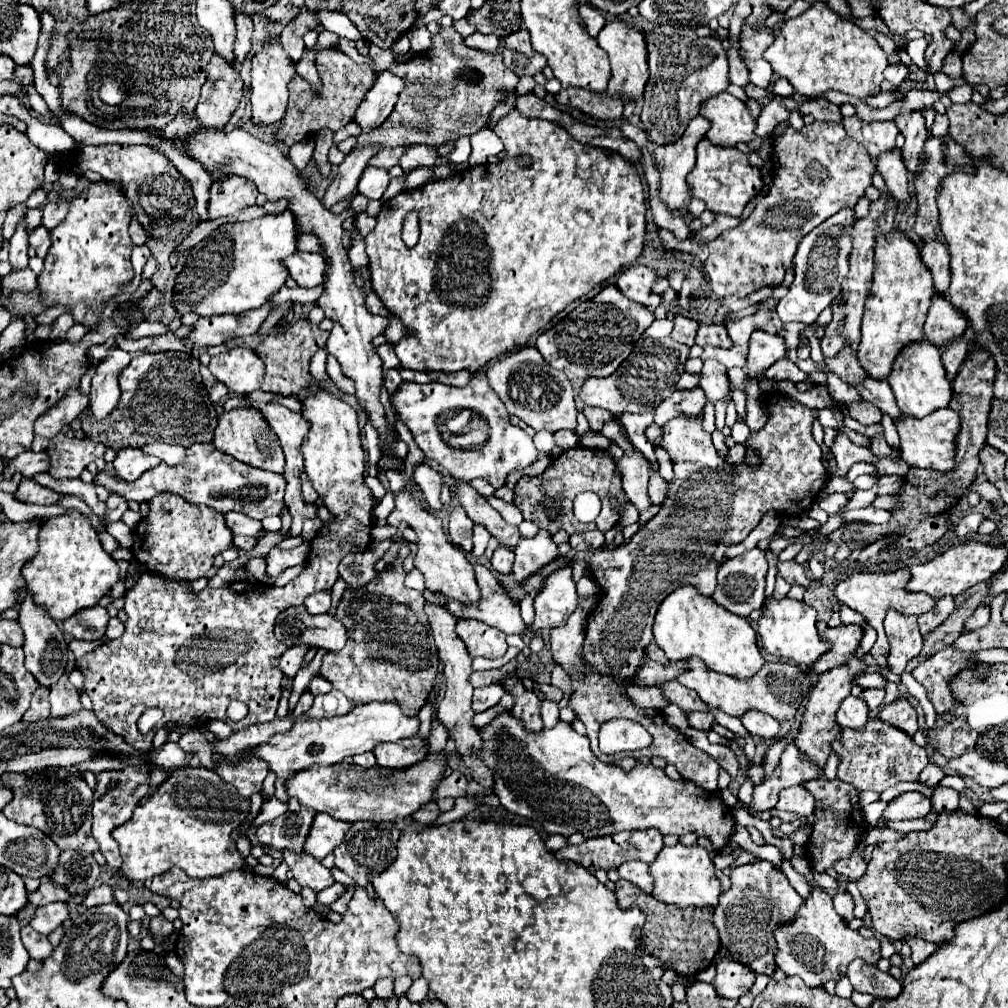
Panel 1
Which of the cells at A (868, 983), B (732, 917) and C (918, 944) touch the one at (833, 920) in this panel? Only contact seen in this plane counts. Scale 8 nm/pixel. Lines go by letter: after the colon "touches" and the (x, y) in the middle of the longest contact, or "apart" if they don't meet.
A: touches (860, 959)
B: touches (780, 925)
C: apart

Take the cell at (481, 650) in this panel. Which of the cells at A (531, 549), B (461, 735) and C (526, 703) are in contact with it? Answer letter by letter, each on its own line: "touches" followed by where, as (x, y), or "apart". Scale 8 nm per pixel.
A: apart
B: touches (461, 639)
C: apart

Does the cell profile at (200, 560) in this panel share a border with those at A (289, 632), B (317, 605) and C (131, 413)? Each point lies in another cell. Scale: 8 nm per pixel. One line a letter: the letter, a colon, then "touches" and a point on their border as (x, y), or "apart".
A: apart
B: apart
C: apart

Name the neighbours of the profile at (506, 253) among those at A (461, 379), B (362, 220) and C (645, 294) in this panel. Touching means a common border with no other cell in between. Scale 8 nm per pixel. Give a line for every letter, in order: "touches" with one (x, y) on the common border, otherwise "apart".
A: touches (452, 371)
B: touches (373, 227)
C: touches (626, 267)

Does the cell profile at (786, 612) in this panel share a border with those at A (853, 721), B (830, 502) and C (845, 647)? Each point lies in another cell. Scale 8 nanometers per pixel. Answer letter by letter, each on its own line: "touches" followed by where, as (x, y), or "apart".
A: apart
B: apart
C: touches (823, 653)

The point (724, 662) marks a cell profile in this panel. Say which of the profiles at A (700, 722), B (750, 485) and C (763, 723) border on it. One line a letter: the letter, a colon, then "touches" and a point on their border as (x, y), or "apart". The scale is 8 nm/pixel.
A: apart
B: touches (667, 595)
C: apart

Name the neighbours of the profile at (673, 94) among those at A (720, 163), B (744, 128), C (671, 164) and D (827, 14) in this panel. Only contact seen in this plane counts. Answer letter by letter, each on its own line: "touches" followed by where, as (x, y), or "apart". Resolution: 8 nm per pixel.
A: apart
B: touches (709, 97)
C: touches (681, 135)
D: apart

